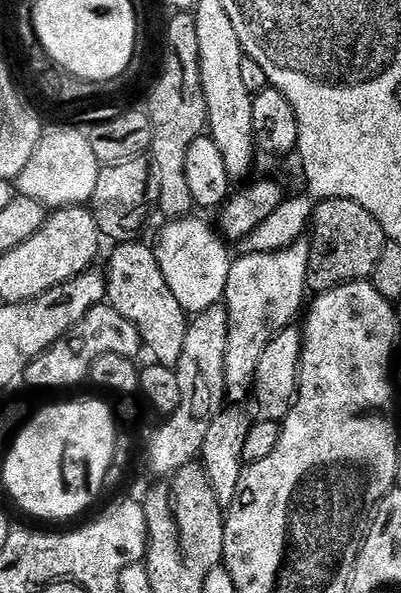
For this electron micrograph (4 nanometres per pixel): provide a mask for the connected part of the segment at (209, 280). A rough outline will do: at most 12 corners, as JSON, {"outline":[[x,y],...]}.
{"outline":[[189,215],[155,246],[189,315],[223,300],[234,260],[221,234]]}

